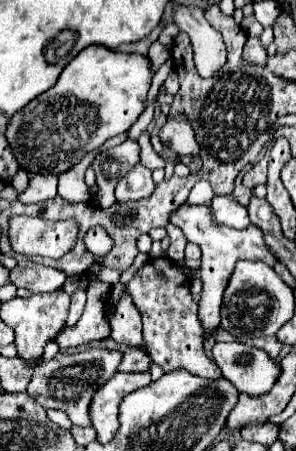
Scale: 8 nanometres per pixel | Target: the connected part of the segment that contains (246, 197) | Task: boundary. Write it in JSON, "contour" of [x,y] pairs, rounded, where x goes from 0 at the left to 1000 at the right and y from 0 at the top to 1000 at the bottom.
{"contour":[[[838,364],[807,386],[801,388],[801,399],[794,399],[794,421],[787,421],[787,430],[794,430],[794,439],[807,443],[807,452],[821,452],[821,457],[834,457],[841,452],[841,443],[848,443],[848,435],[855,435],[855,421],[848,417],[828,417],[821,412],[821,390],[855,370],[855,364]]]}

